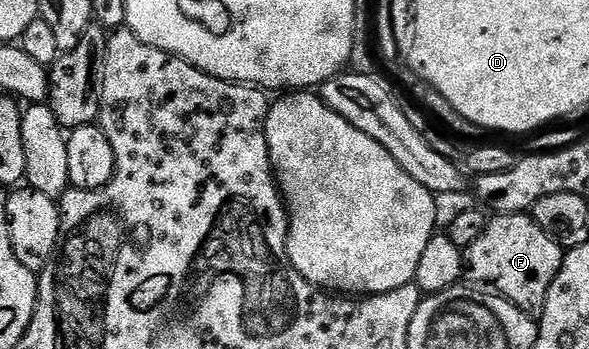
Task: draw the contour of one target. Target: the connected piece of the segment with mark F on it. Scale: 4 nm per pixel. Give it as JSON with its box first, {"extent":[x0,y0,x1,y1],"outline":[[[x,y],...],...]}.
{"extent":[464,214,565,317],"outline":[[[531,214],[496,215],[489,218],[482,237],[464,251],[466,279],[469,284],[491,289],[528,315],[538,317],[544,312],[548,290],[554,277],[558,277],[565,254],[565,248],[546,237]]]}

